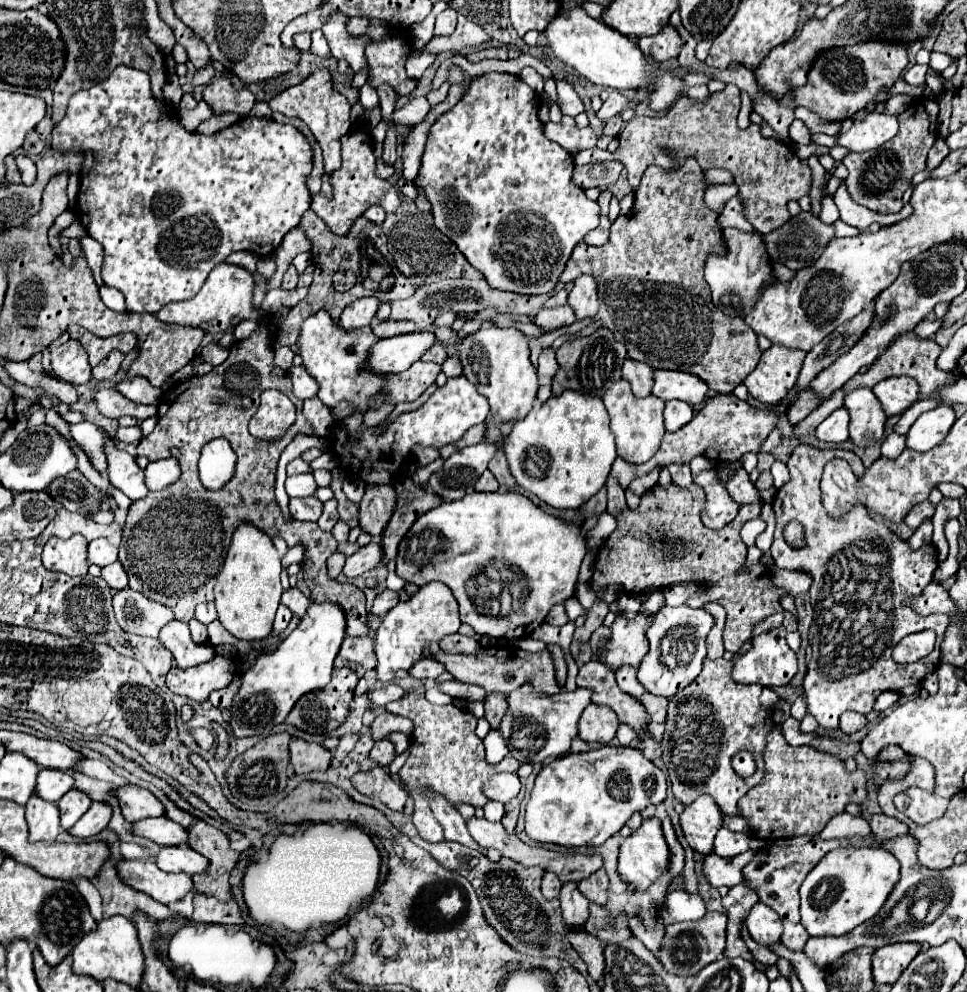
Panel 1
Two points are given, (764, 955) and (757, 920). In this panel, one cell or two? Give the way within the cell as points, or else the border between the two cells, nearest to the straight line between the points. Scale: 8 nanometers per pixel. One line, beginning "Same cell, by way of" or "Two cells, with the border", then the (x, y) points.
Two cells, with the border (745, 922), (749, 934), (751, 935), (751, 938), (754, 938), (755, 942), (760, 943), (760, 945), (769, 947)

